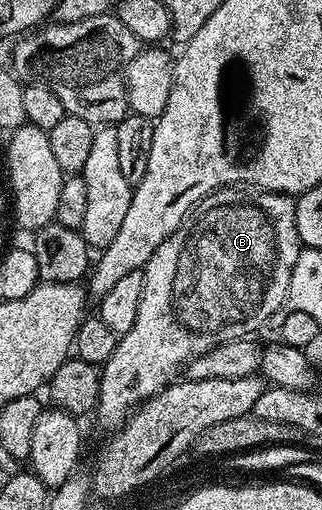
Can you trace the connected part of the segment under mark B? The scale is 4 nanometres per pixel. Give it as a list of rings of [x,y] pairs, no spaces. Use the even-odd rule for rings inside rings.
[[[230,186],[219,188],[216,192],[211,193],[211,195],[204,196],[189,211],[183,223],[163,241],[159,246],[159,250],[155,250],[155,254],[151,254],[151,258],[144,266],[145,285],[143,286],[143,298],[139,298],[139,314],[135,317],[135,326],[131,326],[131,330],[127,330],[127,334],[118,339],[115,346],[115,354],[111,354],[111,358],[100,369],[101,389],[99,390],[99,398],[97,399],[95,409],[95,417],[97,416],[98,422],[103,427],[109,428],[108,430],[116,429],[130,413],[131,407],[129,408],[129,404],[133,404],[132,406],[140,405],[142,402],[148,400],[150,396],[155,396],[164,388],[169,387],[171,381],[174,379],[173,368],[178,367],[177,369],[180,369],[182,365],[193,360],[199,354],[203,354],[208,348],[214,348],[223,342],[231,342],[232,340],[248,337],[250,334],[253,334],[249,332],[263,327],[273,315],[276,317],[286,307],[292,269],[302,249],[303,245],[297,239],[295,200],[292,195],[254,190],[249,186]]]

